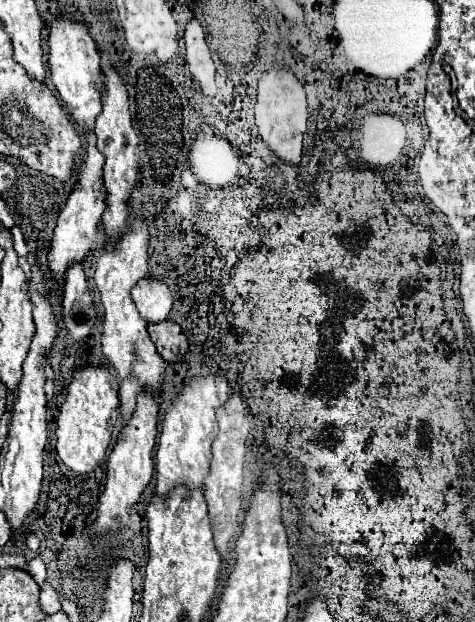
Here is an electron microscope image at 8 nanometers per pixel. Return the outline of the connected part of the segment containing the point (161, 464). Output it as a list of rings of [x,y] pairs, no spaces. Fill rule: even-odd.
[[[198,377],[192,379],[166,411],[162,433],[158,437],[156,451],[156,493],[158,497],[168,495],[174,487],[184,485],[188,489],[202,489],[204,479],[210,473],[212,441],[218,435],[216,411],[230,397],[230,387],[224,377]]]

